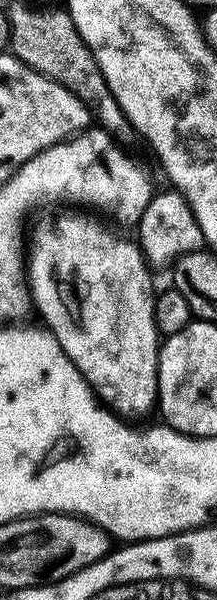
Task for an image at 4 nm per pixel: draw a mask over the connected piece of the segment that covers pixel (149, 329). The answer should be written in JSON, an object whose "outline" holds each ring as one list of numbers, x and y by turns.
{"outline":[[61,217,54,225,49,225,46,229,41,229,37,233,37,242,32,242,31,254,27,259,27,276,29,279,29,291,33,299,36,312,41,312,44,328,52,333,54,339,63,347,63,351,75,363,75,367,85,376,85,381,93,392,97,394,102,405,113,410,118,417,122,419,131,419,129,417,145,417,149,412,154,412,158,404,157,399,157,354,159,352,159,334,155,327,153,318,153,298,154,289,149,276,151,271,145,264,141,256,141,250,132,240,123,241,119,237,112,237,107,230,96,225,93,221,84,221,81,217]]}

